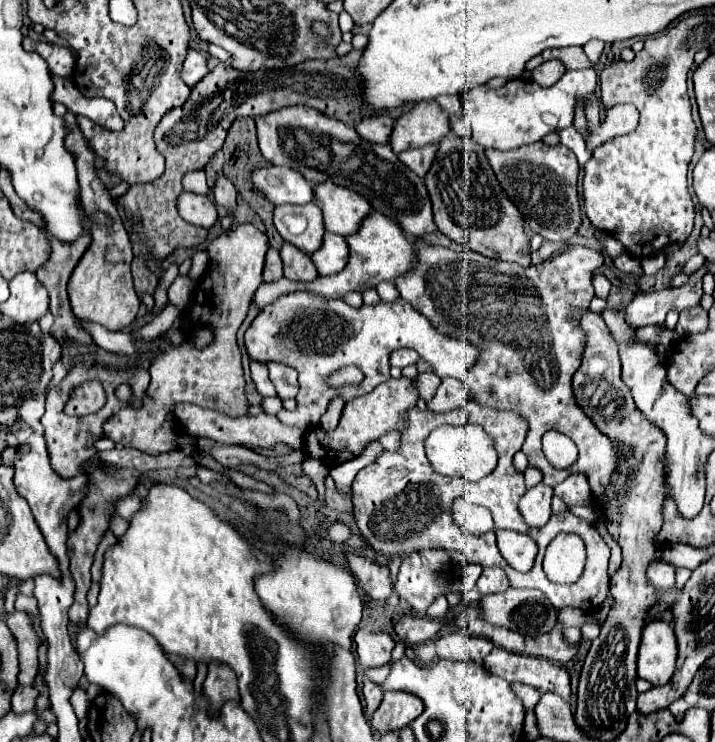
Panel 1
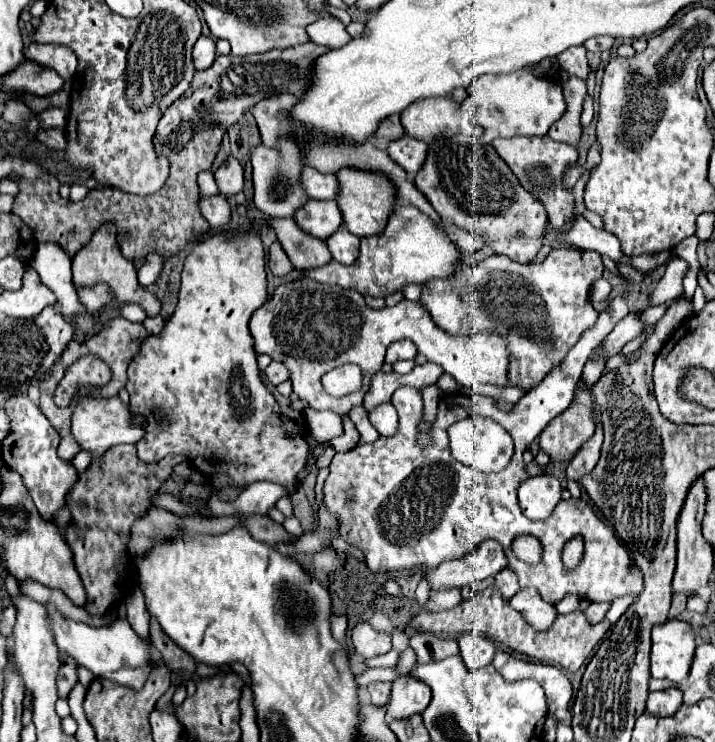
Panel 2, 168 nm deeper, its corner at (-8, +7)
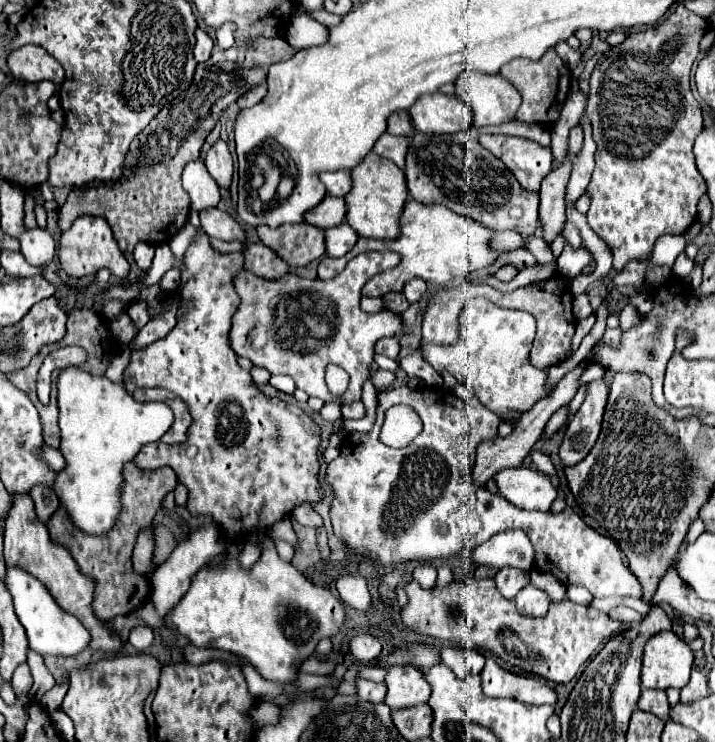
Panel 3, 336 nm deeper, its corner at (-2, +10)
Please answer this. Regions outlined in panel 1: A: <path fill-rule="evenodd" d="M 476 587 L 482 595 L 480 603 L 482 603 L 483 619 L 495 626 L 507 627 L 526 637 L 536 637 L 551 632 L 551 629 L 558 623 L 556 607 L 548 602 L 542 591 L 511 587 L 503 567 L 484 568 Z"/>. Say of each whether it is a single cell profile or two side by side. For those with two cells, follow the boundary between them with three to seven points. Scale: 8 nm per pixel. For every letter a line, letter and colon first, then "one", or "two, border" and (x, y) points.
A: two, border (509, 585), (504, 590), (482, 596)

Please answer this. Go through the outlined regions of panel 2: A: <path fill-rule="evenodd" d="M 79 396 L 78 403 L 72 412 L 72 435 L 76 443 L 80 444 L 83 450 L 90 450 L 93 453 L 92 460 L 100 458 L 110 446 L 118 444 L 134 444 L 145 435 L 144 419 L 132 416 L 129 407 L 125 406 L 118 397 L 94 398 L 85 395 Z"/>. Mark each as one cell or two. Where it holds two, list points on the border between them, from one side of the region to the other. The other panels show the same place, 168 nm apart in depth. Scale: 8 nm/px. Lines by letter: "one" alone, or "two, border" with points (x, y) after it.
A: one

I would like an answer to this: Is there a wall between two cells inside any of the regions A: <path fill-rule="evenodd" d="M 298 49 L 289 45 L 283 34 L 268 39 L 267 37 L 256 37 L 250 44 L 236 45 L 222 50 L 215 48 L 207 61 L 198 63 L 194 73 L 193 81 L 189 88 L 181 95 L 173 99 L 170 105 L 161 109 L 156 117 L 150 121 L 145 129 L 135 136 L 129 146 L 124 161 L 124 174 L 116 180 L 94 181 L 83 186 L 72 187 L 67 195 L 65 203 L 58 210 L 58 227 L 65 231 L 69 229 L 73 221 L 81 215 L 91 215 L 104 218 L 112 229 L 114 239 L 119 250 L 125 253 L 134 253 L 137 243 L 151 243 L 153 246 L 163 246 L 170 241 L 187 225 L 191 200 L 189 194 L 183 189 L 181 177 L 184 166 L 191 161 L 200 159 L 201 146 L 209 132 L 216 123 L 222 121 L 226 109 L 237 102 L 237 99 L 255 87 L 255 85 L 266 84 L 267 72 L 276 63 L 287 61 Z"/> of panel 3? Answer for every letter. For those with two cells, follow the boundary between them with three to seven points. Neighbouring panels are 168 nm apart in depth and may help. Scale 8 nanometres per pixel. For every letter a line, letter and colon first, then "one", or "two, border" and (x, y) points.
A: one

